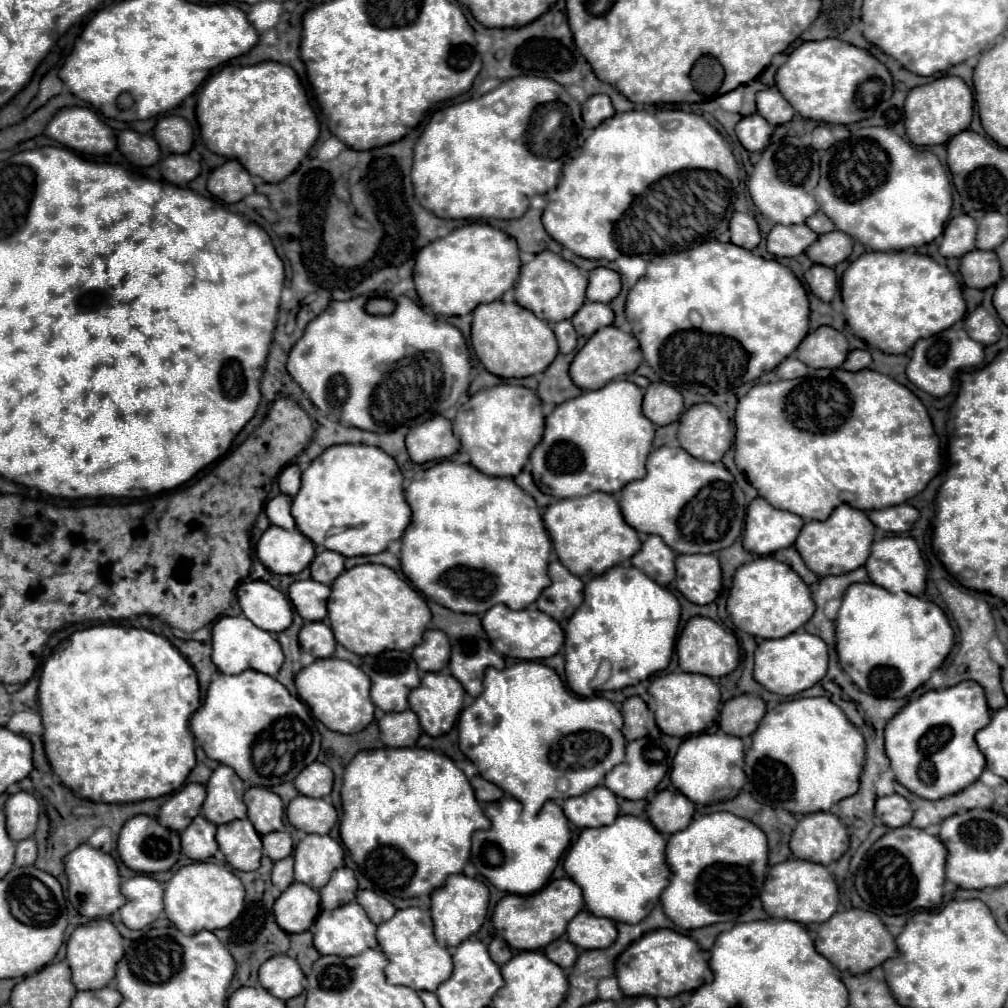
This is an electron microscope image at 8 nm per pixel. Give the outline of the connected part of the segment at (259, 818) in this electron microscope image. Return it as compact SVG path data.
M249 788L245 792L245 804L249 820L261 836L283 830L283 802L275 792L269 788Z

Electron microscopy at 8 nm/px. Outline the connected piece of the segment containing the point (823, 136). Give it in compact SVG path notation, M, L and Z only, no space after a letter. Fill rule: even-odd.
M817 126L817 128L813 130L813 148L825 150L825 148L829 148L833 142L835 142L835 138L833 138L833 134L831 134L827 128Z

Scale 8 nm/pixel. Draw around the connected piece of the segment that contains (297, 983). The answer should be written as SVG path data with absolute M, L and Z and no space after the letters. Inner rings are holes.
M273 956L259 968L259 984L279 1000L295 998L303 992L305 976L291 956Z

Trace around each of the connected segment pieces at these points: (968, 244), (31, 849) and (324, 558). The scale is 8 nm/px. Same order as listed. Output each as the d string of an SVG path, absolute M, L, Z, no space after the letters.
M959 214L951 218L943 232L939 254L945 258L961 258L965 252L975 250L975 232L977 224L971 216Z
M33 838L17 842L17 852L15 852L15 864L17 866L33 864L35 858L37 858L37 844L35 844Z
M323 550L311 562L311 578L321 582L321 584L331 584L345 570L343 562L345 562L343 554L337 554L337 552L331 552L331 550Z

